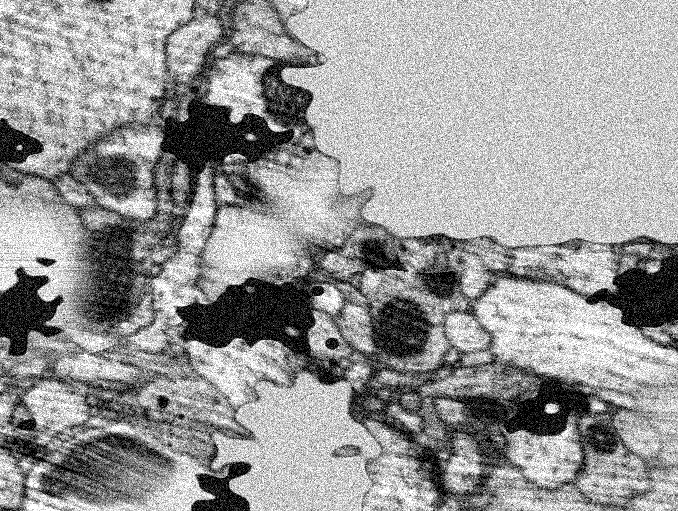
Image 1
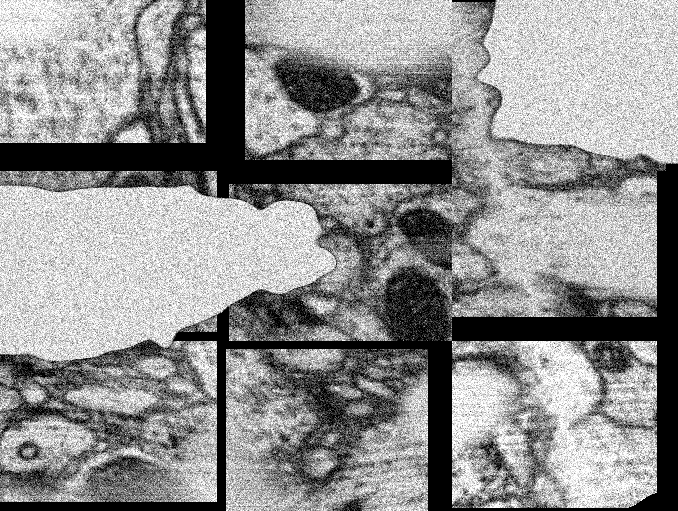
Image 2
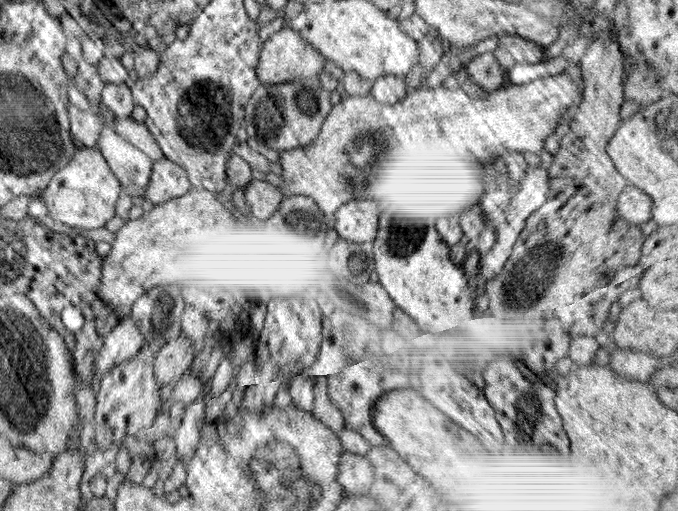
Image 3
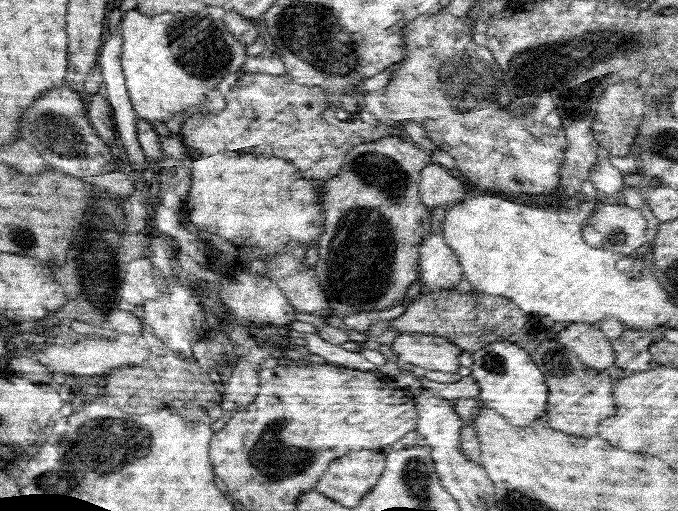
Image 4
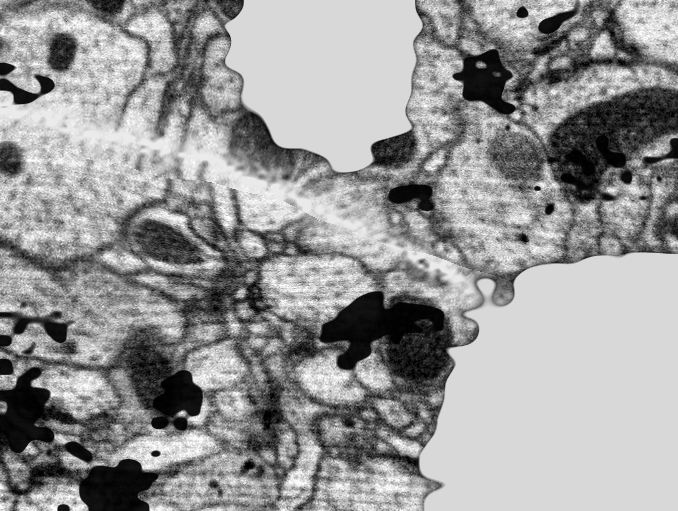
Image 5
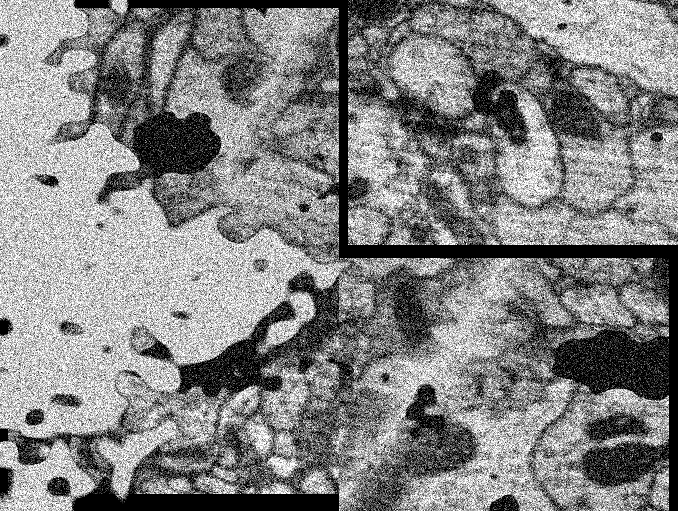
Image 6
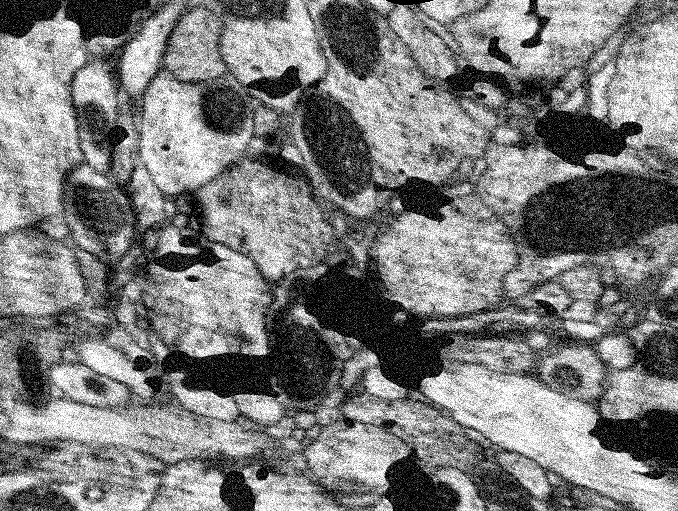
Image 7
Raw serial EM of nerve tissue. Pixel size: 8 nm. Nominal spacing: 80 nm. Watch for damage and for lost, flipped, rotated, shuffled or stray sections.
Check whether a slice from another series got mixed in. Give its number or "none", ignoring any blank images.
3

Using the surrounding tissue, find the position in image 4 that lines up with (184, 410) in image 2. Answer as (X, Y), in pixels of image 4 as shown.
(137, 362)

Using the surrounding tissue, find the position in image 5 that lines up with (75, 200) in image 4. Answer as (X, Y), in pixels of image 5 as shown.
(117, 306)

